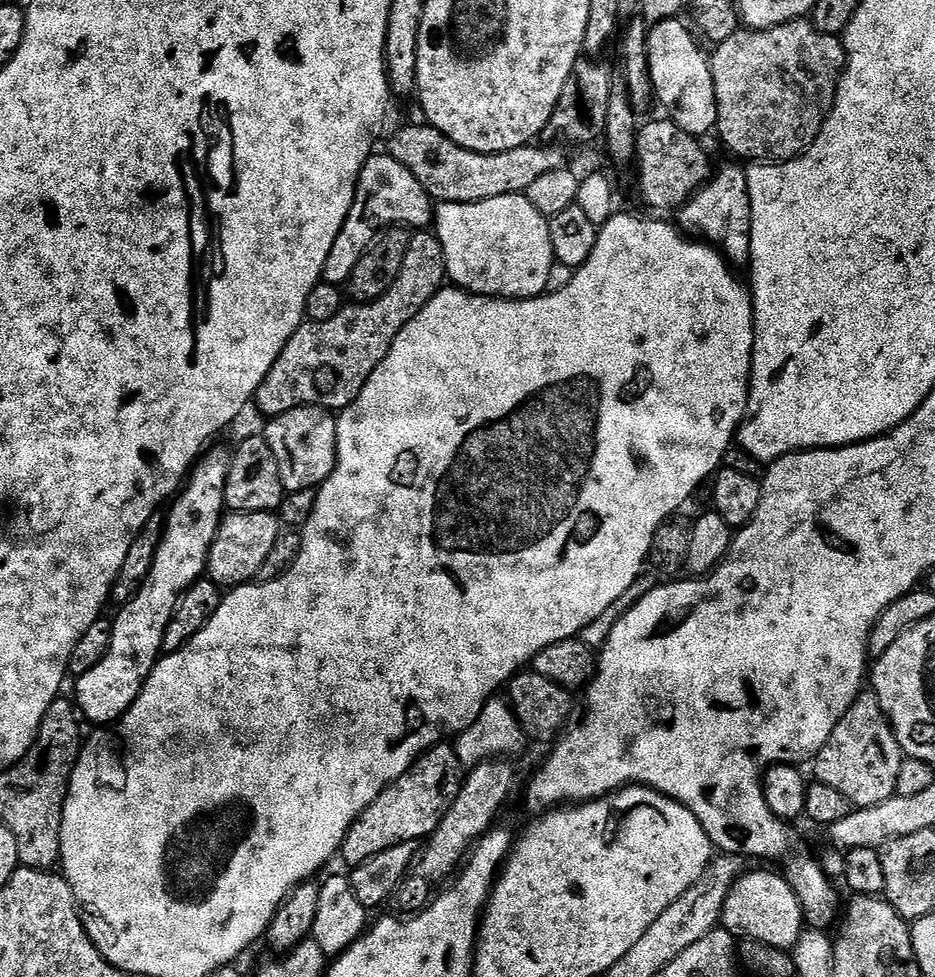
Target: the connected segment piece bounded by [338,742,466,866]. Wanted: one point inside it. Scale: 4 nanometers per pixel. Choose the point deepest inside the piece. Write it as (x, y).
(408, 810)

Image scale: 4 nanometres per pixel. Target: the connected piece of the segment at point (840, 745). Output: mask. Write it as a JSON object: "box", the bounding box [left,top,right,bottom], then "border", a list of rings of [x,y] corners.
{"box":[815,694,905,808],"border":[[[861,694],[850,710],[846,710],[838,726],[834,726],[834,734],[830,734],[826,746],[822,746],[822,750],[815,756],[815,779],[846,794],[848,801],[856,808],[869,808],[896,795],[898,772],[902,770],[905,759],[892,724],[875,695]]]}

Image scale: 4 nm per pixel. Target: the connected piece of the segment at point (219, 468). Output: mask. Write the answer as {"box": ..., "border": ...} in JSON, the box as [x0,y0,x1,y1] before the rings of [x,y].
{"box":[75,450,229,726],"border":[[[208,450],[191,469],[182,491],[167,509],[164,534],[142,590],[138,590],[138,594],[134,594],[129,604],[123,605],[112,620],[110,650],[106,650],[106,658],[102,658],[94,670],[82,674],[75,681],[76,704],[81,714],[90,723],[96,724],[92,726],[111,726],[130,710],[162,655],[164,631],[172,621],[181,596],[205,575],[212,543],[226,515],[224,491],[229,463],[229,453]]]}

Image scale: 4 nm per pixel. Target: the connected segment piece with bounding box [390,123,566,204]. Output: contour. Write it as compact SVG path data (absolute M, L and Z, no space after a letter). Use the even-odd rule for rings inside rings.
M405 123L392 136L390 155L402 162L402 166L406 166L418 182L422 182L433 201L469 204L482 202L486 198L527 193L528 187L541 174L565 167L565 153L561 149L555 146L536 147L525 146L505 152L475 152L458 146L429 123L422 126Z

